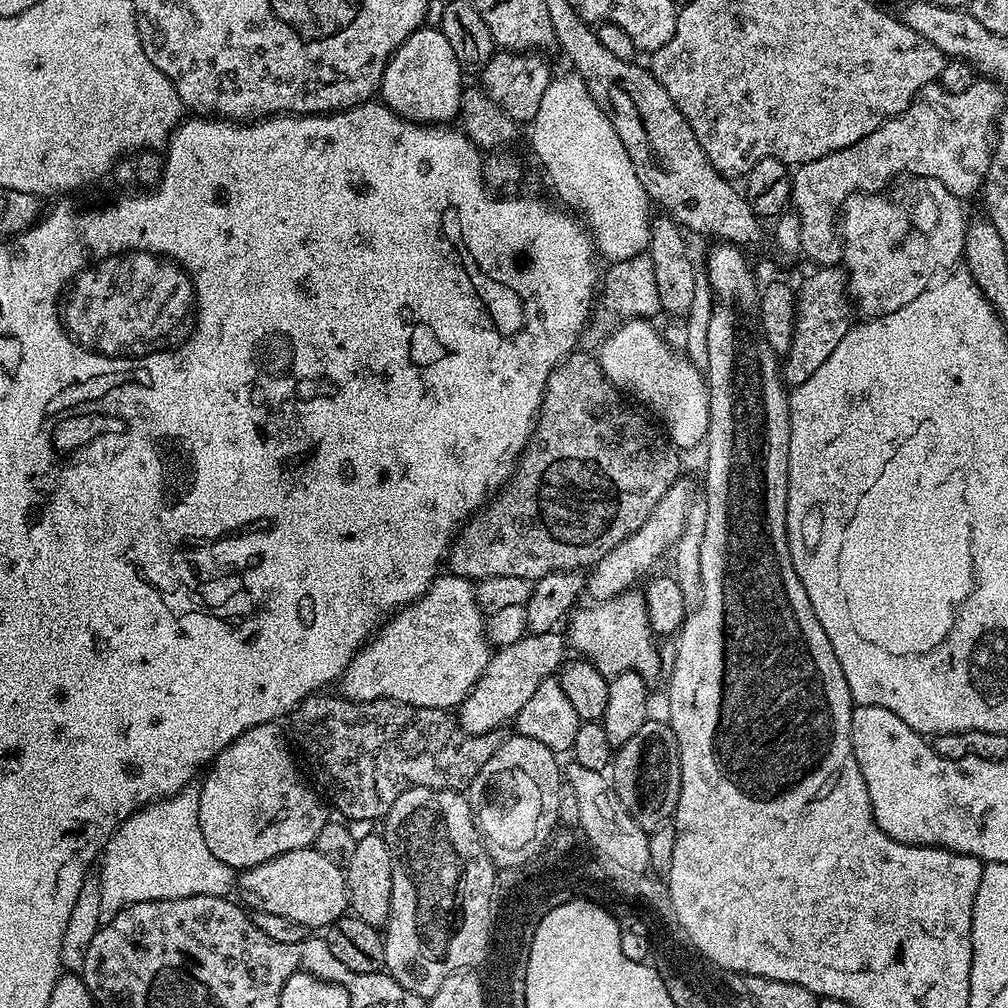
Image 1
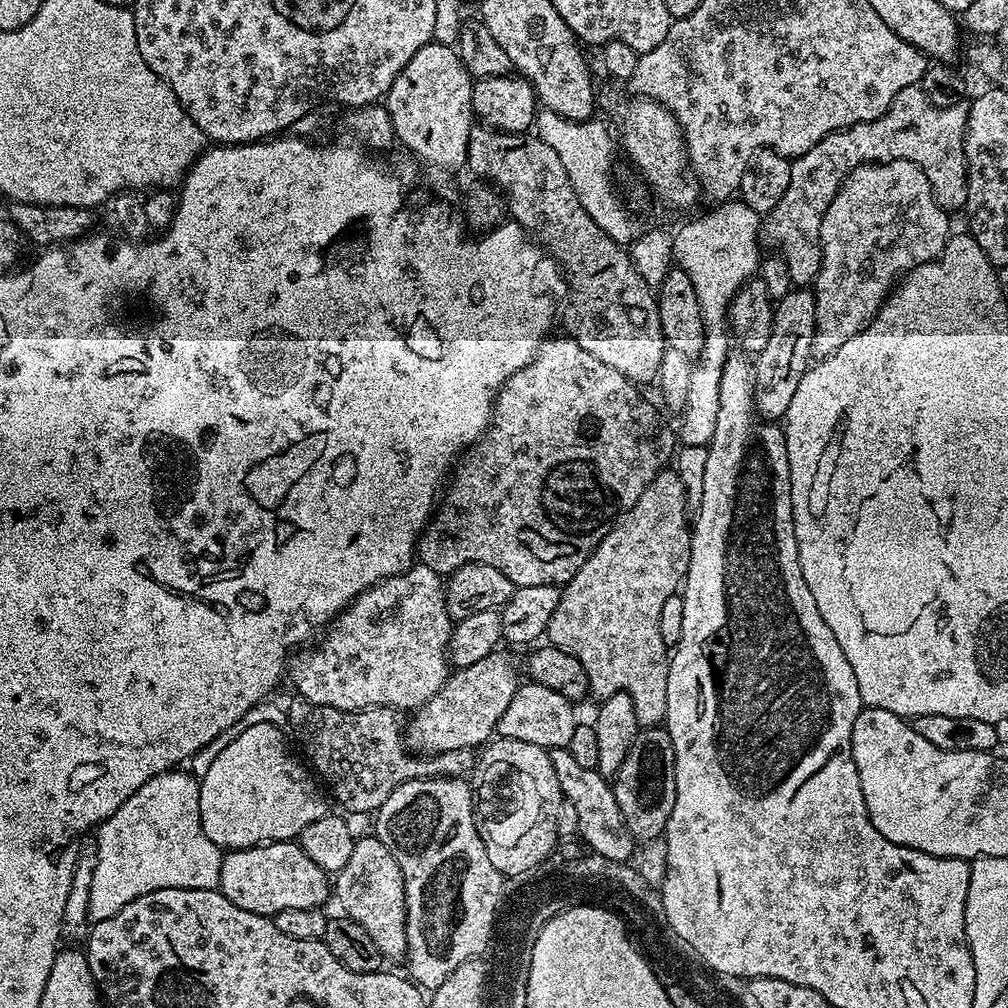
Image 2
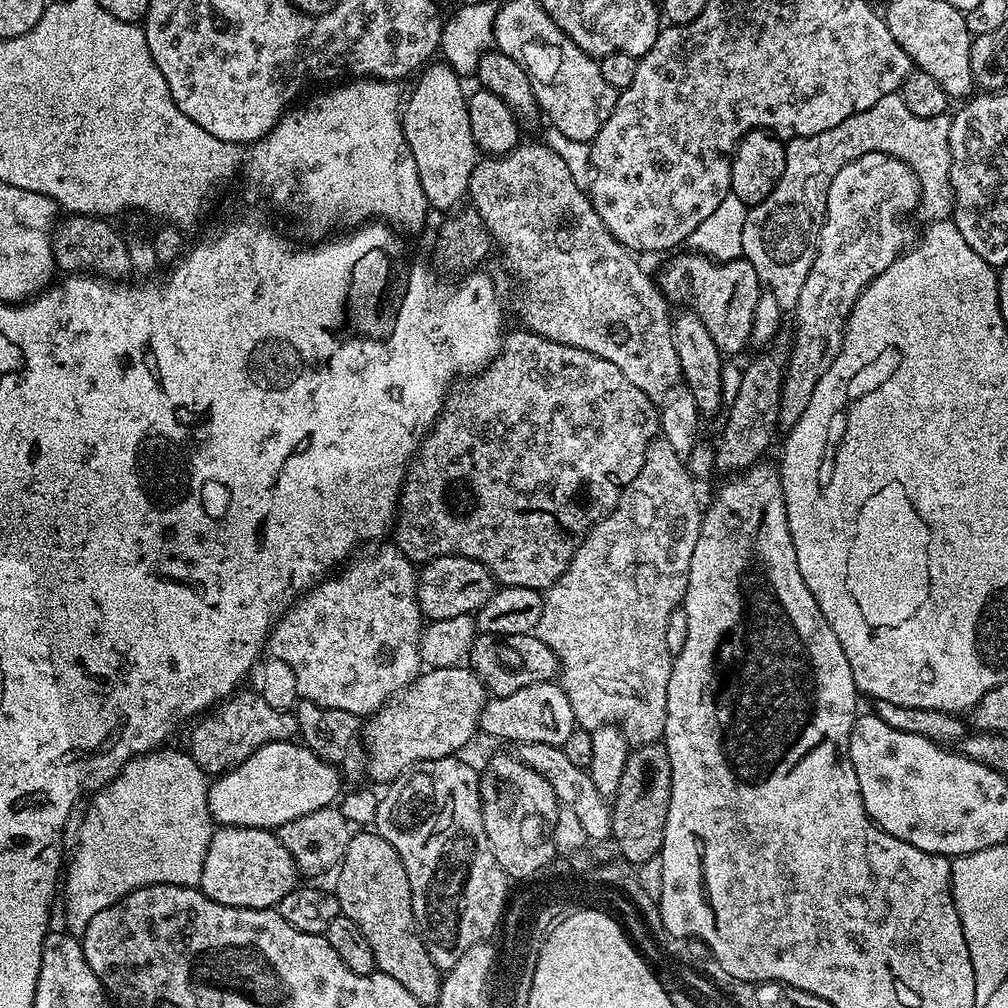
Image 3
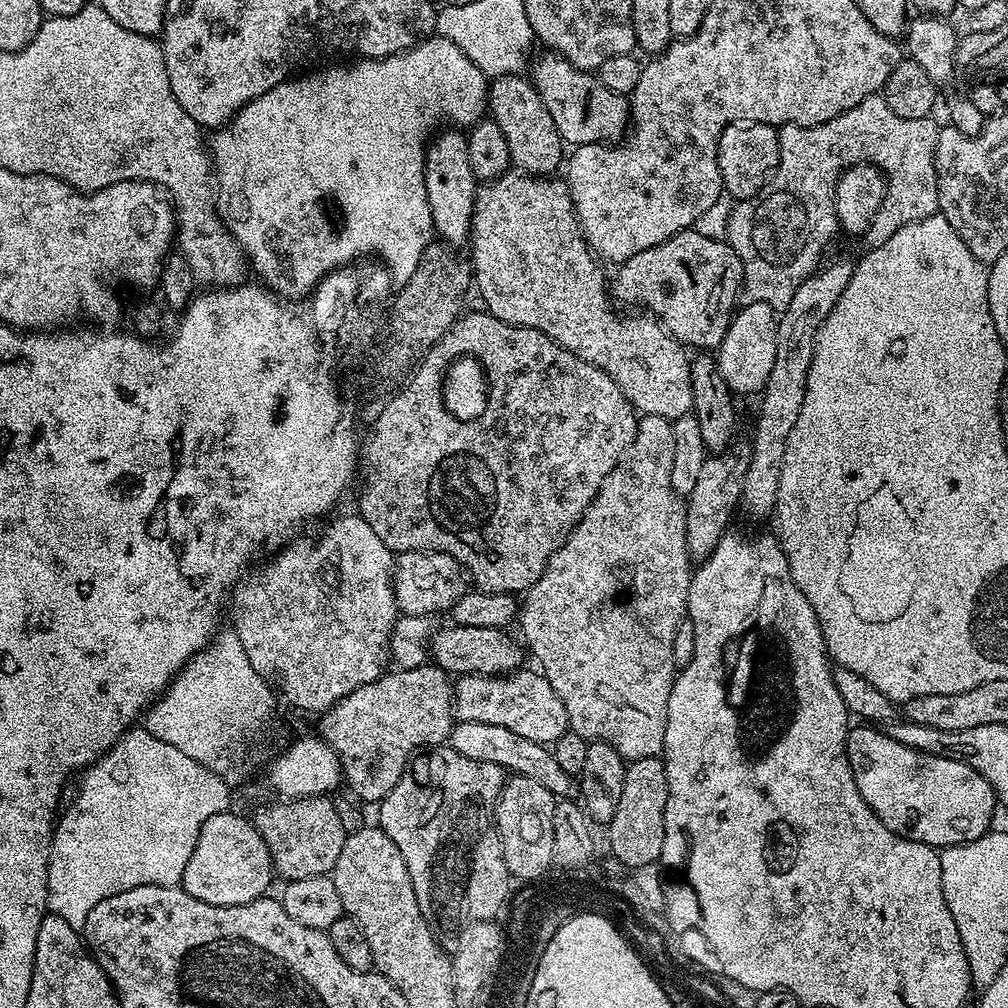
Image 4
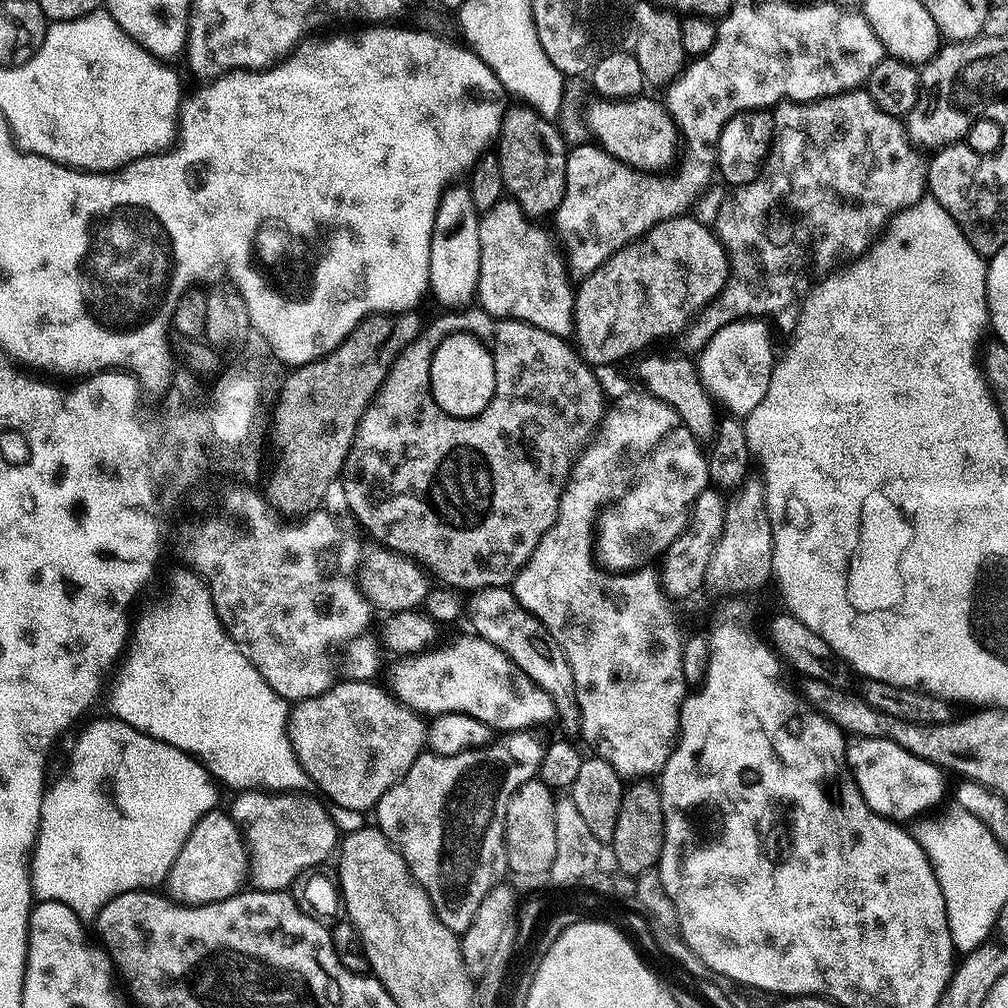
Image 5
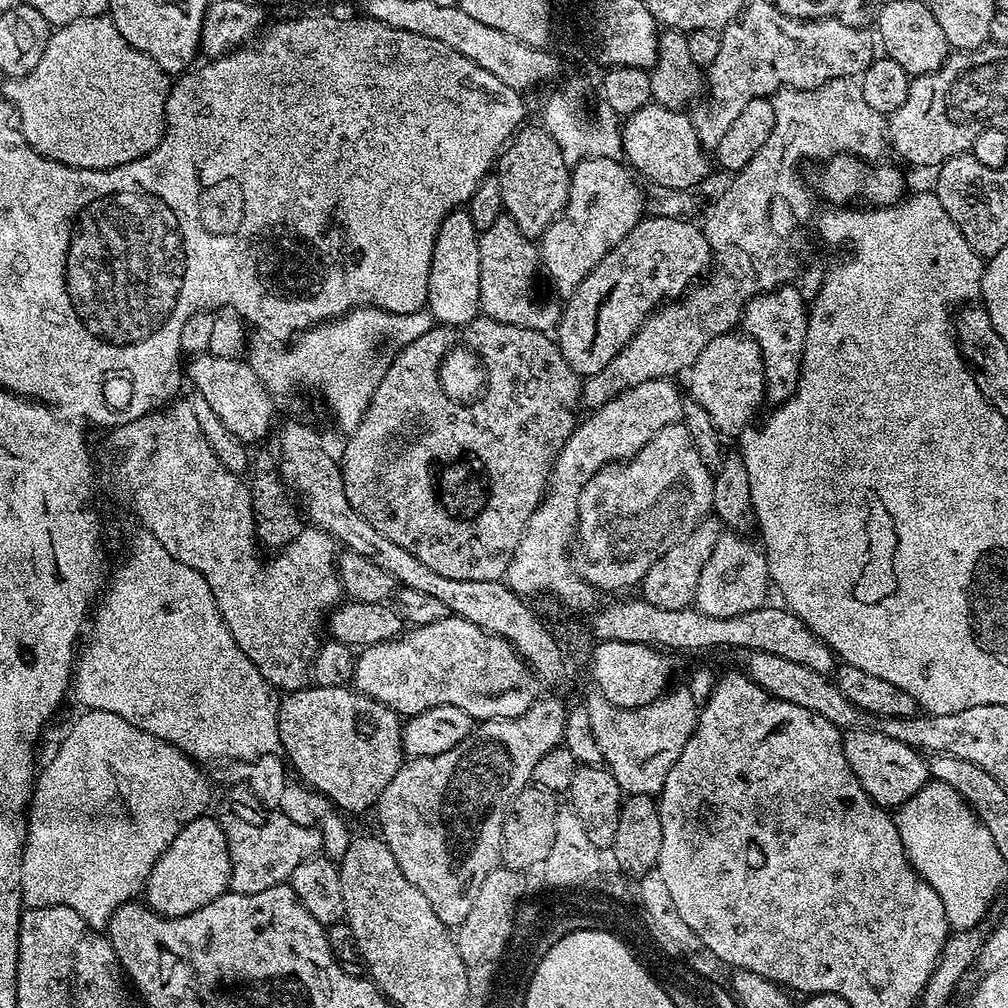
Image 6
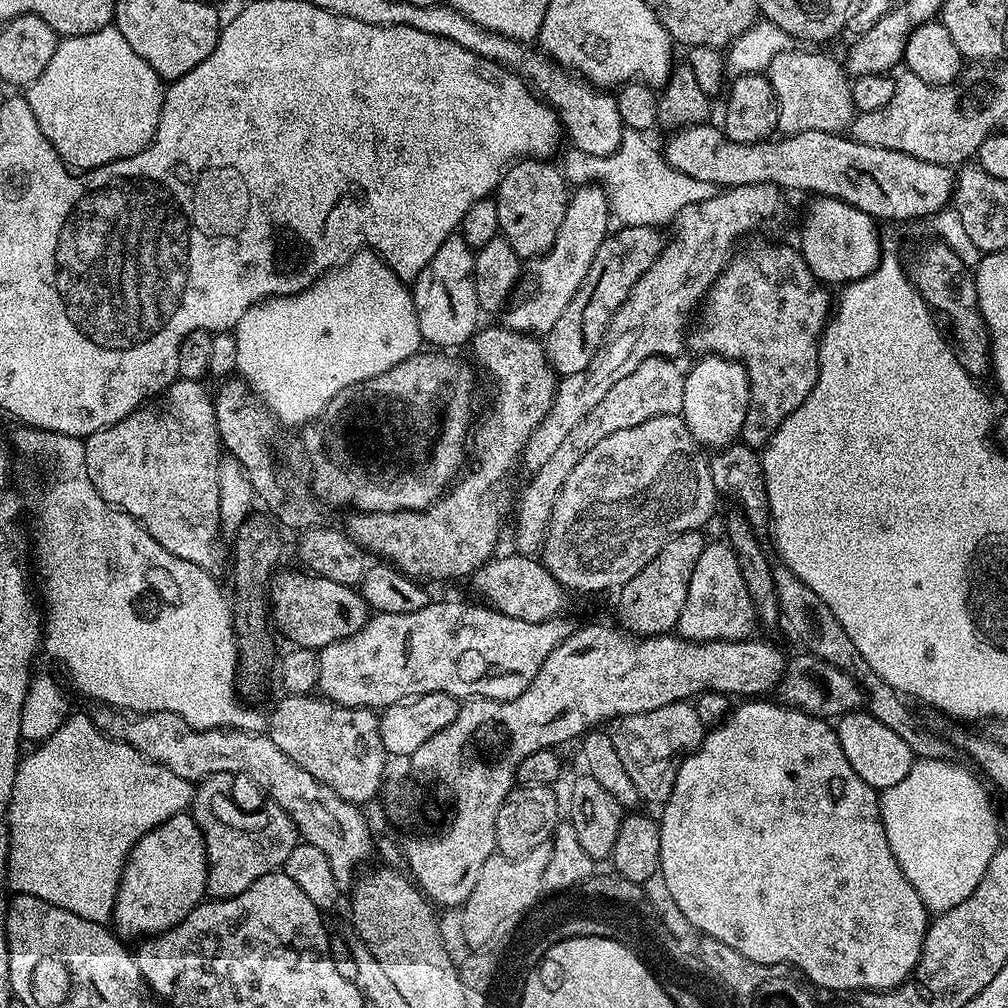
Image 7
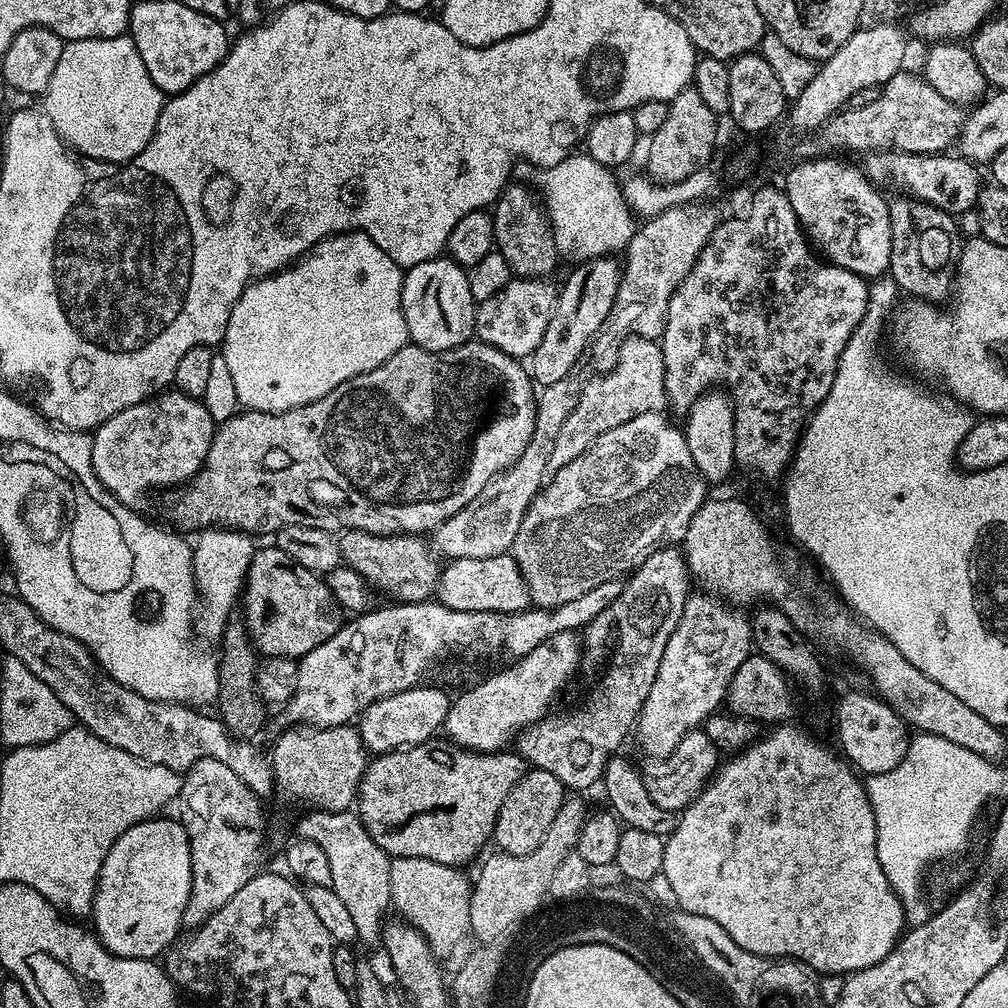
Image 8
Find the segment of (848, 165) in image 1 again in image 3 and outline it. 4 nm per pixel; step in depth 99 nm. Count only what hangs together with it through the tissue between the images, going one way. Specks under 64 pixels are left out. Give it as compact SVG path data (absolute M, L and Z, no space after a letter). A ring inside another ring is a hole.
M899 92L878 98L870 110L856 112L846 122L822 130L813 136L794 136L787 141L784 153L786 166L782 178L774 190L762 201L748 208L742 229L743 259L758 270L761 285L774 298L782 310L795 309L798 294L802 294L802 282L810 274L816 239L824 221L826 194L834 174L854 158L862 154L881 152L906 162L916 173L920 183L920 203L925 221L946 220L952 214L952 187L950 186L950 126L947 115L934 118L918 118L910 114Z

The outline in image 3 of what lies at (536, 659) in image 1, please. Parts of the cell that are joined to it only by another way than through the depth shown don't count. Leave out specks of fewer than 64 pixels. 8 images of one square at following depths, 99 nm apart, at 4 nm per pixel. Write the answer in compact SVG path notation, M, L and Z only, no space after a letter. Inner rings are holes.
M471 667L421 671L413 684L407 684L388 703L367 717L362 728L366 776L384 786L422 760L463 753L472 735L477 735L485 703L486 685Z

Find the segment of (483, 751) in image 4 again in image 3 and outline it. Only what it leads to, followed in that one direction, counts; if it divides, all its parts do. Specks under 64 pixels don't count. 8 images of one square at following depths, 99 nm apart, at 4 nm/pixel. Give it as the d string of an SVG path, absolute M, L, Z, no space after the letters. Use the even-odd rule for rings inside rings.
M526 742L515 745L514 755L526 766L538 770L538 774L542 774L546 782L550 782L550 790L554 790L554 794L557 795L560 807L570 810L578 818L578 823L586 830L589 841L604 842L611 837L612 809L609 801L602 794L598 794L594 782L590 782L588 769L574 766L567 760L561 745Z

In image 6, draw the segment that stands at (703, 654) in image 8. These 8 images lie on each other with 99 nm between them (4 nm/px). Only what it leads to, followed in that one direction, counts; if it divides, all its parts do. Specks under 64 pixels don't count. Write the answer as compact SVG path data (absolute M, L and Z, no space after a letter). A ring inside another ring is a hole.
M725 531L720 535L706 566L702 566L702 575L698 577L698 590L694 601L696 610L710 618L734 618L769 603L768 557L755 539L748 539L752 538L739 532Z

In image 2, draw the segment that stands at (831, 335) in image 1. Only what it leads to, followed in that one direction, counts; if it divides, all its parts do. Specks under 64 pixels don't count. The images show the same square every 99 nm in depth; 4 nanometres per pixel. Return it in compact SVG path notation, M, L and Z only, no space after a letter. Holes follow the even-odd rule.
M796 286L775 301L772 309L772 329L766 346L755 353L756 411L769 422L779 421L788 412L798 382L809 370L813 359L812 343L816 333L816 294L811 287Z

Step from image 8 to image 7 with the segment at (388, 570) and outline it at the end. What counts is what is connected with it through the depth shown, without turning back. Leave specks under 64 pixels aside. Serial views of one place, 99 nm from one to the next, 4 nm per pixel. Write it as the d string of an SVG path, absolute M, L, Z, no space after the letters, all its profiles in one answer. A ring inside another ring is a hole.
M499 326L500 328L484 328L481 327L477 331L476 335L472 337L470 341L470 349L472 348L471 359L475 361L477 365L481 364L486 371L492 375L492 388L496 391L496 401L492 404L492 413L481 422L480 425L475 425L474 436L476 432L476 438L474 440L474 464L472 466L472 472L467 472L455 481L455 484L451 487L451 490L445 491L444 495L439 500L435 500L428 508L423 508L420 512L362 512L359 510L353 511L352 517L348 520L346 525L346 531L348 537L355 544L359 544L364 549L365 553L371 554L373 557L379 558L381 561L387 562L395 566L399 571L403 572L405 576L413 578L419 578L421 581L429 582L428 580L456 580L459 576L465 576L465 578L471 577L472 574L491 558L497 555L498 549L496 549L496 543L500 540L500 527L504 524L504 510L500 506L500 490L504 486L504 479L515 470L516 464L518 468L518 461L524 455L524 447L526 442L530 438L530 434L537 426L542 422L542 418L546 418L546 414L550 410L550 406L554 402L554 394L556 393L556 385L558 383L558 377L556 371L553 370L552 364L548 361L548 354L543 343L540 344L535 335L527 334L525 332L515 332L512 328L507 326Z

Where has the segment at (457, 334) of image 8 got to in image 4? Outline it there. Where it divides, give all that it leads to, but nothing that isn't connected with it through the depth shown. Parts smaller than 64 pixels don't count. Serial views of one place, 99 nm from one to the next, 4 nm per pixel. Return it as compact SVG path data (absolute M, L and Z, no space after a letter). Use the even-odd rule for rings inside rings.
M444 130L433 135L424 153L424 181L435 235L449 246L467 245L472 235L478 181L474 170L470 170L468 137L463 131Z

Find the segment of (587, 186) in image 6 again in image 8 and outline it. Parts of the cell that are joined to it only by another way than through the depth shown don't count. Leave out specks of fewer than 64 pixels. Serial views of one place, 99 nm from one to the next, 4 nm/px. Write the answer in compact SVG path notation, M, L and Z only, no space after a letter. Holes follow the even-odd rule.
M513 278L494 294L494 298L479 301L475 339L502 350L508 356L531 357L532 352L538 350L538 342L542 342L542 334L546 334L546 326L556 308L558 288L552 282L548 278Z

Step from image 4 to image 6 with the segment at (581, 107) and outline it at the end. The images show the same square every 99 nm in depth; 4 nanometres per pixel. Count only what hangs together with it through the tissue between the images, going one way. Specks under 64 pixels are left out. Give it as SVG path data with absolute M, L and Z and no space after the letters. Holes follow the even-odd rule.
M650 103L627 117L620 132L627 167L641 177L644 175L650 183L657 184L657 189L692 190L695 184L707 178L710 156L698 138L698 130L694 130L687 111Z

